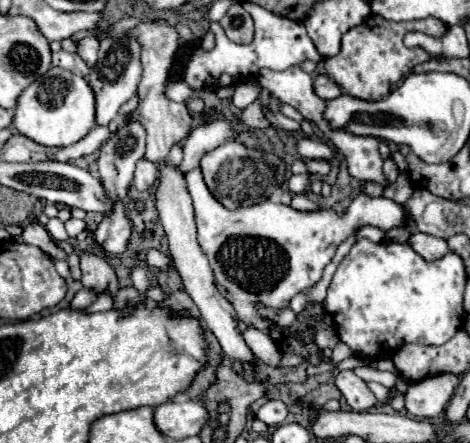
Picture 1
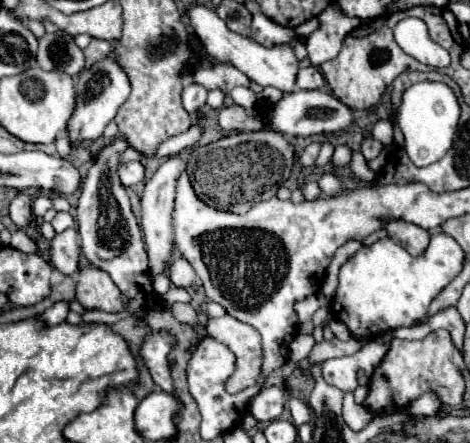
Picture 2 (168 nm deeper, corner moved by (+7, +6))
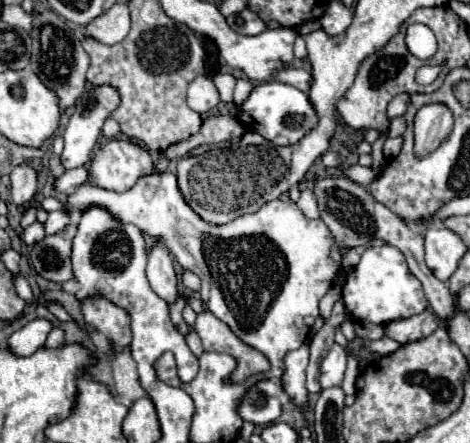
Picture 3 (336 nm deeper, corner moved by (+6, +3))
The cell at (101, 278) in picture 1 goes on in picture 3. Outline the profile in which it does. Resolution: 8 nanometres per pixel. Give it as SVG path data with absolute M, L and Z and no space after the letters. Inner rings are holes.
M96 295L96 297L90 297L84 301L82 315L84 315L86 325L90 325L92 329L96 329L98 333L108 337L108 341L116 353L130 347L130 341L132 341L130 315L124 309L120 309L112 301Z

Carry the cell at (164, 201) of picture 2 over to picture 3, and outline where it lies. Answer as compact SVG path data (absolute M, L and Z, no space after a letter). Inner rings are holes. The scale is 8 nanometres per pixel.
M156 241L150 255L148 255L148 269L146 269L150 287L158 297L162 297L168 305L178 299L178 289L176 289L176 273L174 273L174 259L168 253L168 249Z

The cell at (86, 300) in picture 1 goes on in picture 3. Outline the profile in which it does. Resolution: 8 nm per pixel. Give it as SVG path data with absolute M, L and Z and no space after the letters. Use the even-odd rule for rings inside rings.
M46 319L30 321L26 327L22 327L20 331L10 335L8 349L18 357L28 357L44 345L50 329L52 329L52 323Z

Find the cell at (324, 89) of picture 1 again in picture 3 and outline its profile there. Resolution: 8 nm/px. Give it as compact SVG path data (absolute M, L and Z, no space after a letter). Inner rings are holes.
M286 67L286 69L280 69L276 73L276 79L282 81L282 83L288 83L300 91L308 91L310 89L310 83L312 83L312 75L306 71L306 69L300 69L300 67Z

